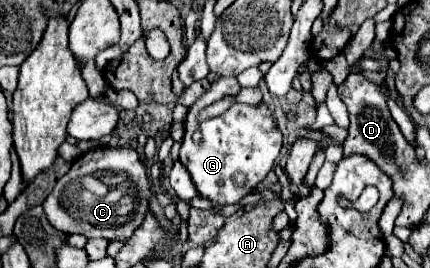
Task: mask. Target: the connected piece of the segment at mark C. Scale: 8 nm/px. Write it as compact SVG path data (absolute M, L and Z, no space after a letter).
M101 146L81 154L71 170L55 184L43 202L43 212L53 228L65 234L83 234L85 238L129 240L149 214L153 198L145 164L135 148Z

